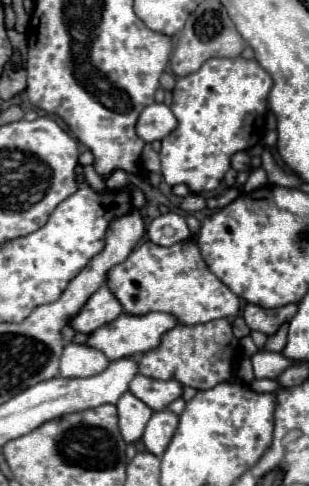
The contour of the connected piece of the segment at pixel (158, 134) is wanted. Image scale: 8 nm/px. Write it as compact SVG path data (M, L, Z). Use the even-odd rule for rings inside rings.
M164 103L148 105L136 123L136 135L146 143L164 139L176 127L176 117Z

